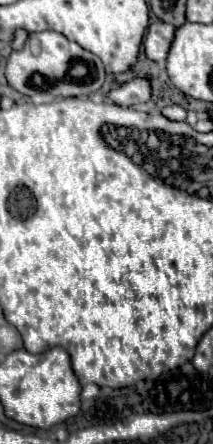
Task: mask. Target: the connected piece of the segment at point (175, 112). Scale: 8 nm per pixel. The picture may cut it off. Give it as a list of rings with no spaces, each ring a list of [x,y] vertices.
[[[170,105],[170,107],[164,107],[162,109],[162,115],[168,117],[170,121],[186,121],[186,111],[178,105]]]

